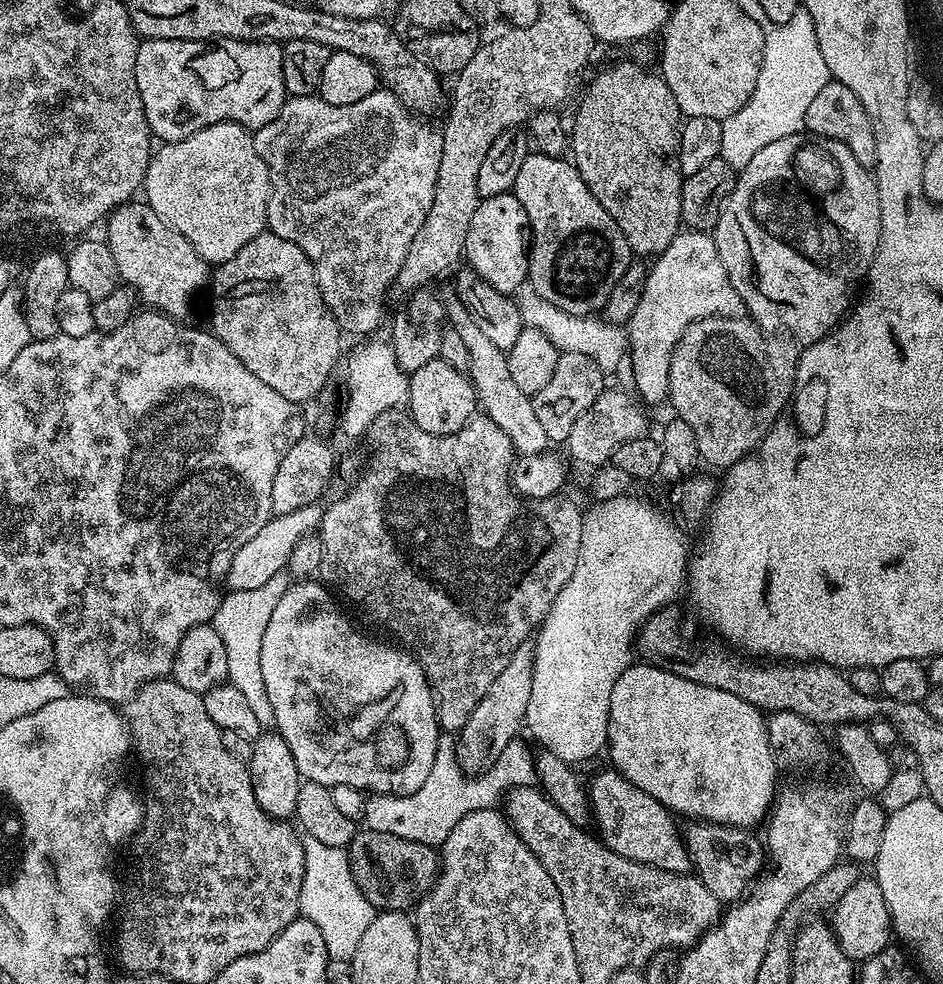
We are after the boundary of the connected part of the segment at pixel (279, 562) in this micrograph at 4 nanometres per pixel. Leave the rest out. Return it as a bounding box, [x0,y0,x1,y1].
[226,503,322,592]

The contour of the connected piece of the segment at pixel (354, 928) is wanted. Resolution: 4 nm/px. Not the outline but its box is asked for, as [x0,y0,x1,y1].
[299,836,377,963]

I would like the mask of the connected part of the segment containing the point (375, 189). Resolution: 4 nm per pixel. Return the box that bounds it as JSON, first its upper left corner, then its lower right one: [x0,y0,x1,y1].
[252,87,442,336]

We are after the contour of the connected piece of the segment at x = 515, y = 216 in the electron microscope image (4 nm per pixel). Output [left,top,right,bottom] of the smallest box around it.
[464,192,528,293]

